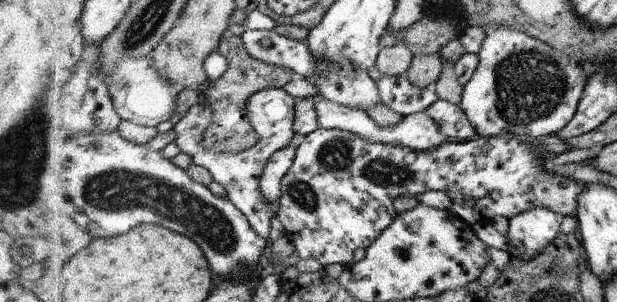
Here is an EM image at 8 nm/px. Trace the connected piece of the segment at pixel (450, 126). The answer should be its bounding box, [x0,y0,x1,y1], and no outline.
[425,100,478,143]

